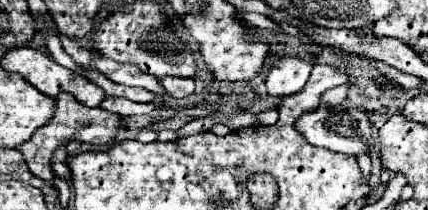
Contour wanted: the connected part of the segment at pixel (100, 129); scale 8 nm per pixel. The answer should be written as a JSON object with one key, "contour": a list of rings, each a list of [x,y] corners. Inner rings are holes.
{"contour":[[[58,93],[54,103],[56,103],[56,111],[54,111],[50,123],[44,125],[44,127],[38,127],[26,143],[16,147],[20,153],[24,153],[24,161],[30,169],[30,173],[36,175],[38,179],[44,179],[44,181],[50,181],[50,183],[54,181],[54,173],[50,169],[50,157],[52,157],[52,151],[56,147],[66,145],[72,139],[82,141],[82,143],[94,143],[94,145],[110,145],[114,141],[118,125],[120,125],[118,115],[114,115],[110,111],[104,111],[100,107],[94,107],[94,109],[92,107],[82,107],[74,99],[74,95],[70,95],[70,93]]]}

